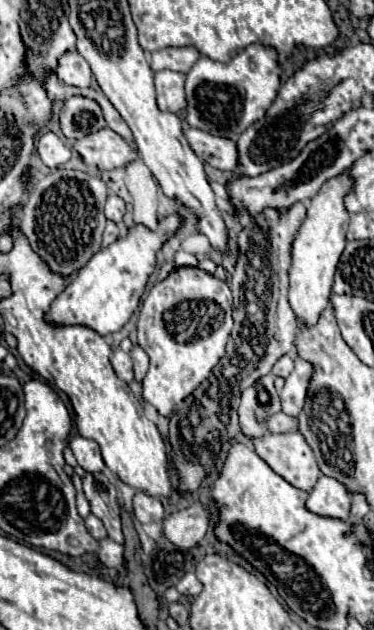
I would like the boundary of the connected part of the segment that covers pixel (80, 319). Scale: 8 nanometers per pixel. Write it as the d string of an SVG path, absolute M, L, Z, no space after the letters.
M177 217L159 221L159 227L155 231L149 231L143 225L135 225L125 237L119 237L113 245L95 253L85 269L81 269L73 277L73 281L55 297L49 311L45 313L45 323L83 325L97 331L101 337L117 333L131 319L133 311L139 305L149 273L153 273L155 269L155 253L161 249L163 241L177 231L177 227Z

